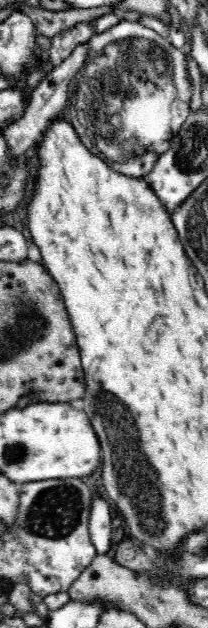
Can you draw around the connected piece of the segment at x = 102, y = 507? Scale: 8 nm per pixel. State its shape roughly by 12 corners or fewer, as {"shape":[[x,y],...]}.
{"shape":[[95,497],[88,523],[98,554],[111,549],[108,503]]}

